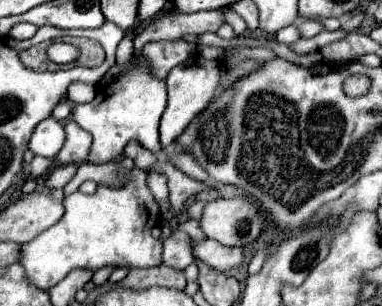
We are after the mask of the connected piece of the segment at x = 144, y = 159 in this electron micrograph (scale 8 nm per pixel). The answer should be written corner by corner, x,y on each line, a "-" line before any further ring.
131,141
131,145
127,145
125,157
131,157
135,161
135,167
141,171
149,171
157,163
157,157
151,151
135,145
135,141

